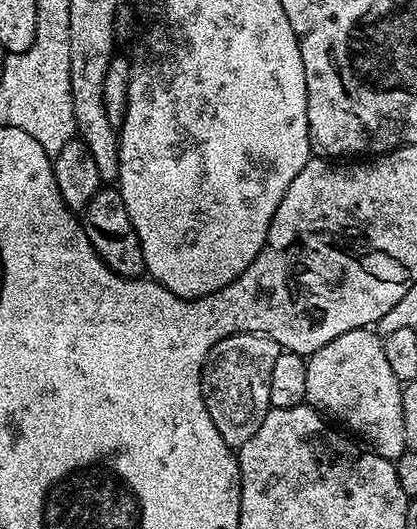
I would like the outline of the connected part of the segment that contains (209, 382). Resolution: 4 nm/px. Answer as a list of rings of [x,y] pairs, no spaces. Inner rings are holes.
[[[237,332],[209,351],[205,369],[201,371],[201,393],[215,430],[223,434],[223,442],[239,446],[263,426],[263,418],[270,409],[271,369],[282,350],[280,344],[260,332]]]

